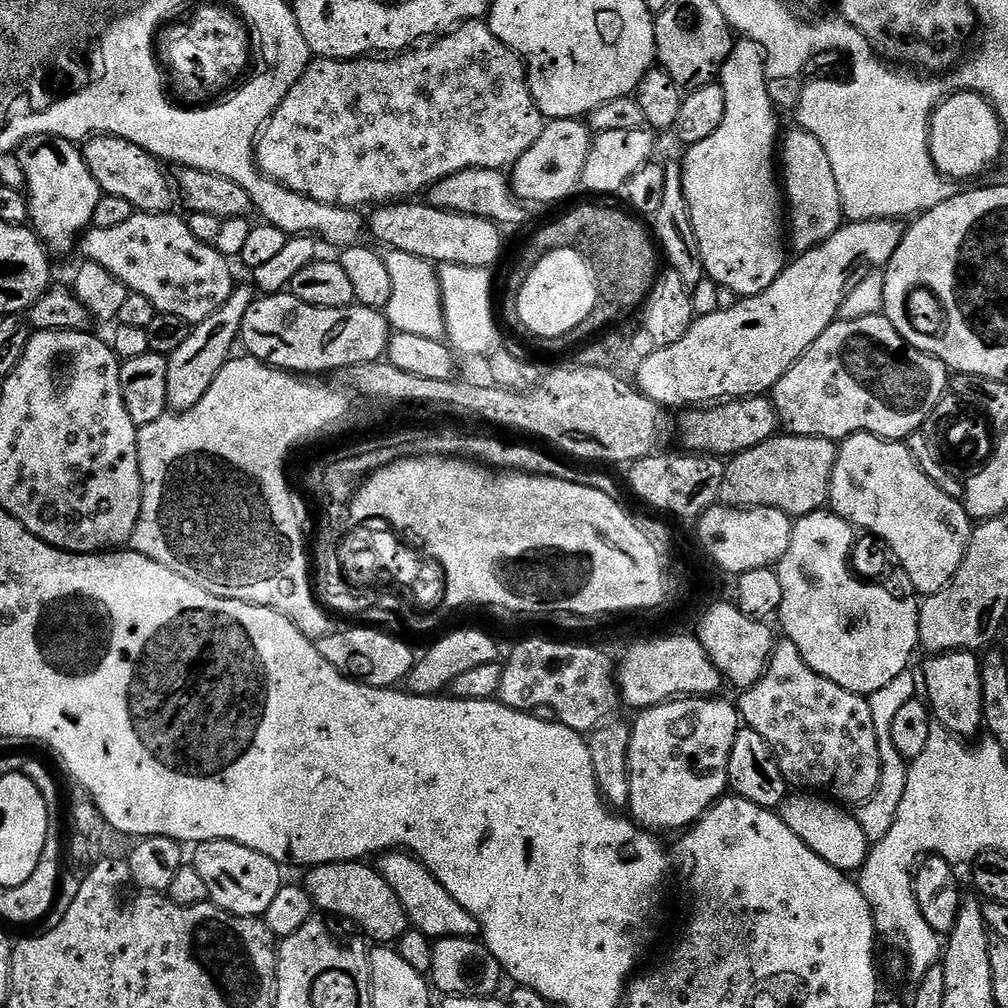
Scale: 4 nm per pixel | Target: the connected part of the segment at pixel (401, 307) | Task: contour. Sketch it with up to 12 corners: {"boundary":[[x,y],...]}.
{"boundary":[[383,253],[395,331],[444,340],[437,265]]}

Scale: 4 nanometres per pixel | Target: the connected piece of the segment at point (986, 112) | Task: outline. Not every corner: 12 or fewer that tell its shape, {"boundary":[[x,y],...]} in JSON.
{"boundary":[[953,91],[932,112],[934,166],[953,182],[1003,154],[986,97]]}

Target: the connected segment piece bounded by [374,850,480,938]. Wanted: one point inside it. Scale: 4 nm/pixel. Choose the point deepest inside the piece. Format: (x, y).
(431, 911)

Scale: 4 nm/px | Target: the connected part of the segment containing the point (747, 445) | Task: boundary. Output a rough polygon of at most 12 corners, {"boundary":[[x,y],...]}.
{"boundary":[[767,395],[683,413],[692,454],[731,458],[777,435]]}

